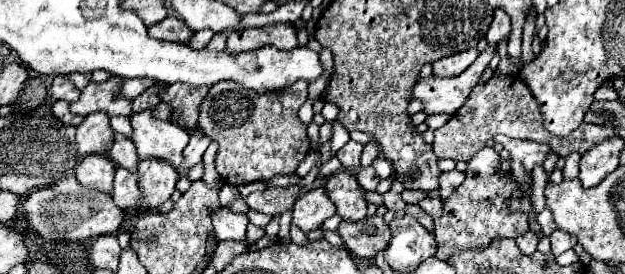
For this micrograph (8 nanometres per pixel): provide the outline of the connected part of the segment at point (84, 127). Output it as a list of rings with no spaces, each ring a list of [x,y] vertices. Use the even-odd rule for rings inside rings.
[[[105,112],[89,114],[77,126],[77,150],[81,156],[105,154],[113,146],[113,130],[109,126],[109,116]]]

